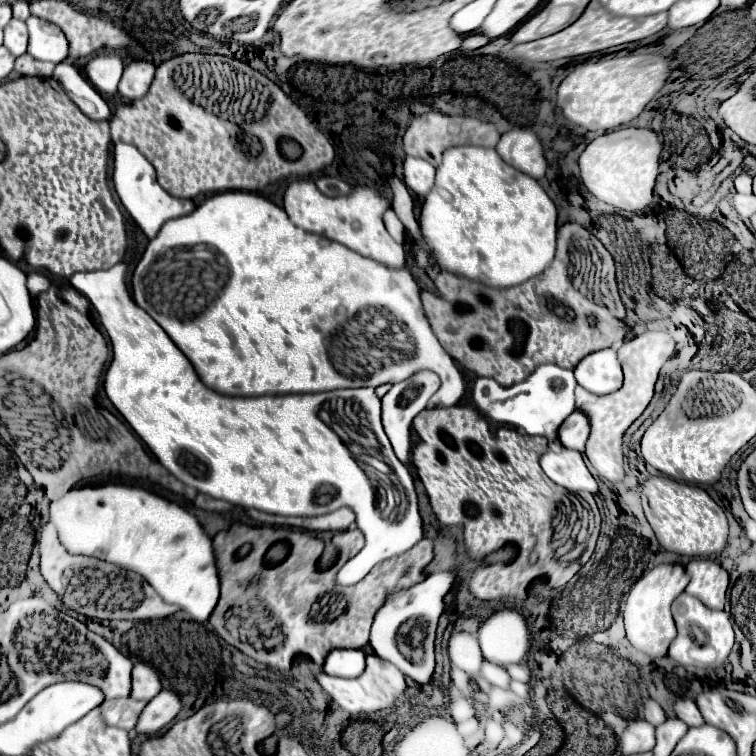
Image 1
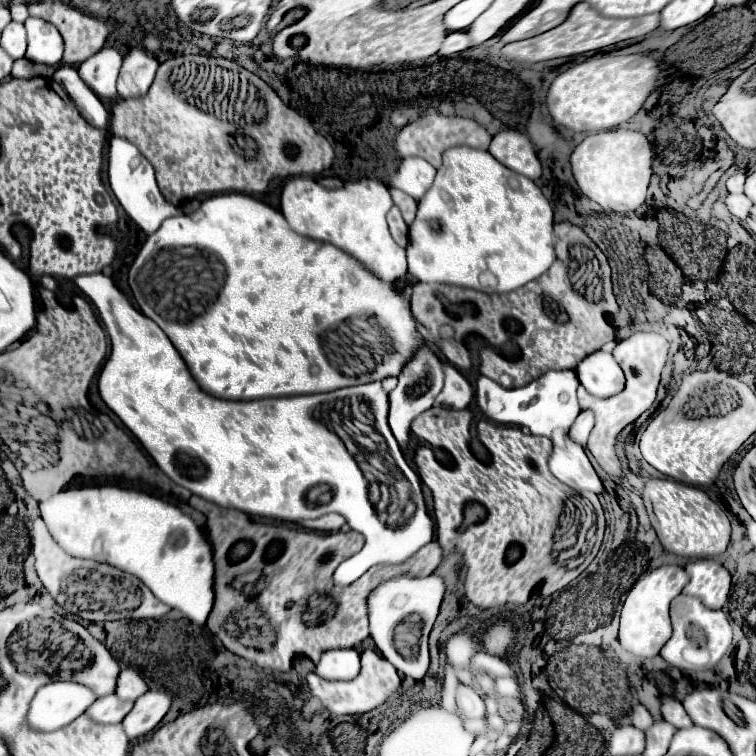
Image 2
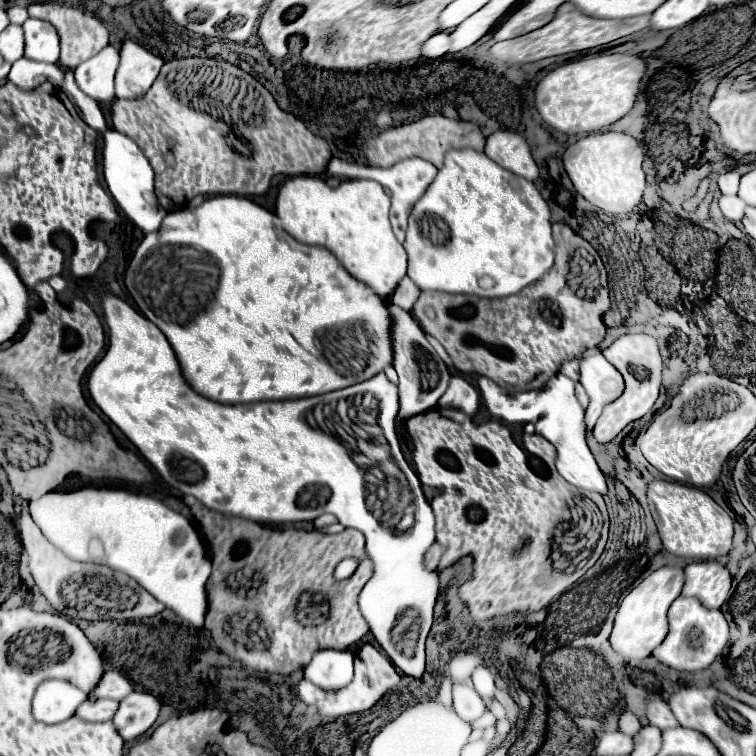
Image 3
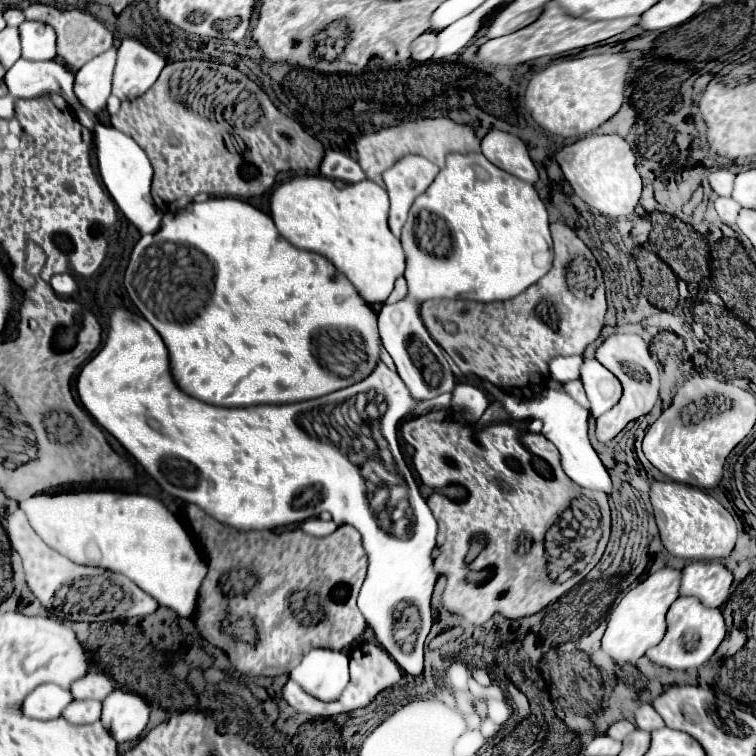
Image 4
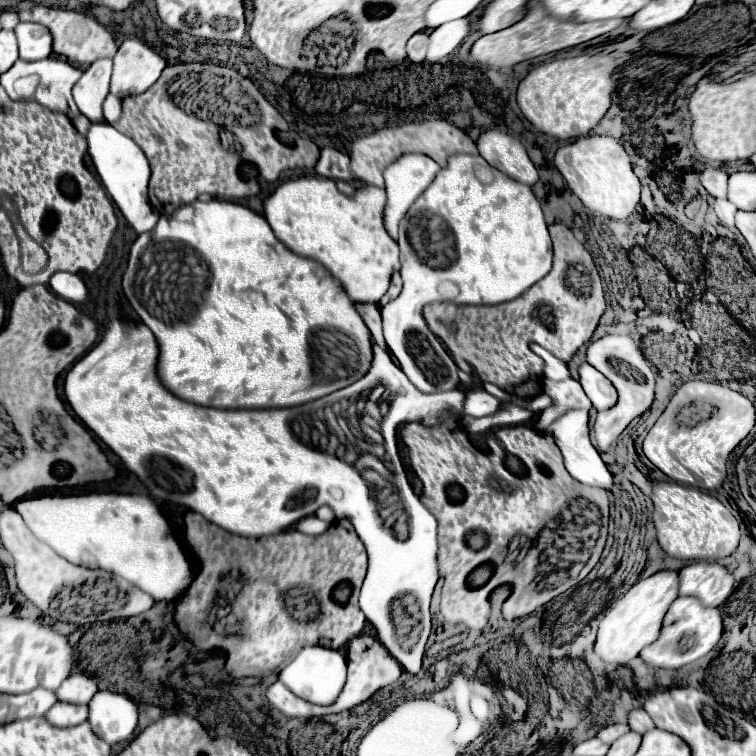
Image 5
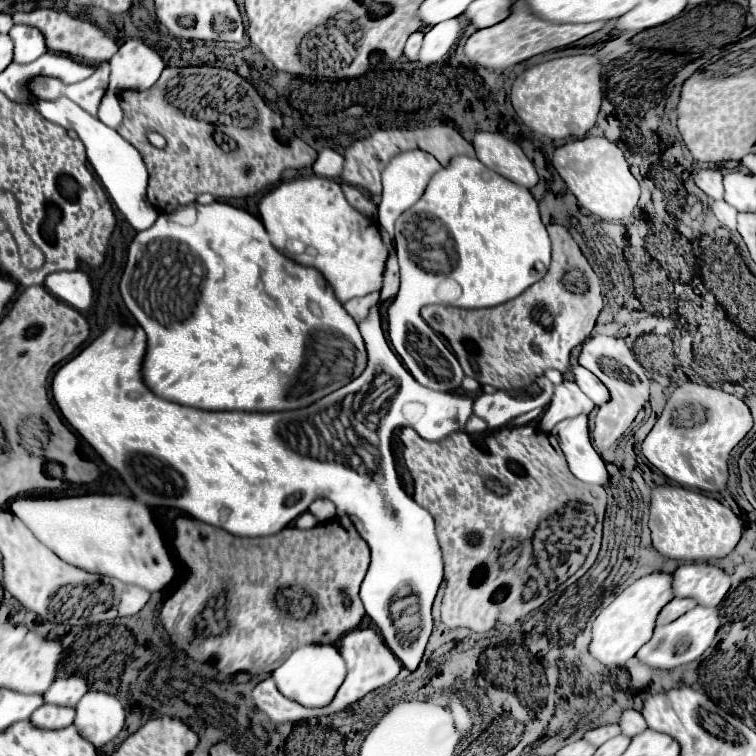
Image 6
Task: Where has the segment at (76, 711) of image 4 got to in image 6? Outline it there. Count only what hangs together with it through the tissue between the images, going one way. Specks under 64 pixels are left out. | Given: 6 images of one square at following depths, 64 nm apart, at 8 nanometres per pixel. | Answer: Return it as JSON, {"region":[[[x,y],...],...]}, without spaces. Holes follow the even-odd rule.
{"region":[[[44,704],[42,708],[38,708],[34,714],[32,714],[32,722],[38,726],[38,728],[50,728],[50,730],[56,730],[56,728],[64,728],[64,726],[70,726],[72,720],[76,716],[76,710],[74,708],[64,708],[64,706],[56,706],[56,704]]]}

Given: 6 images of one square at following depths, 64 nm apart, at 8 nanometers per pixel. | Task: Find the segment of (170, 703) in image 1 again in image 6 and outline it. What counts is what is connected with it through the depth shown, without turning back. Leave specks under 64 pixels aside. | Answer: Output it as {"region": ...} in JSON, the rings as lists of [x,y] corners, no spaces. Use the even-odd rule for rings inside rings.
{"region":[[[88,692],[78,704],[76,704],[76,720],[74,726],[80,728],[80,734],[90,740],[92,744],[106,746],[116,736],[126,732],[126,708],[124,704],[106,692]]]}

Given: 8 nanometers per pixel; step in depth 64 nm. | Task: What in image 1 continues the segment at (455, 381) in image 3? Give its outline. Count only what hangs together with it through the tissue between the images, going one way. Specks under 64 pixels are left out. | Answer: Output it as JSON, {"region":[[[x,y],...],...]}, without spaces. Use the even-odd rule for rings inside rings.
{"region":[[[220,192],[214,194],[212,198],[208,198],[204,204],[200,204],[192,214],[168,220],[162,230],[158,232],[158,236],[154,240],[150,240],[142,260],[138,262],[134,274],[132,274],[132,292],[134,292],[134,300],[140,308],[144,308],[164,330],[166,334],[172,338],[172,342],[186,354],[186,358],[194,364],[200,380],[220,392],[220,394],[228,394],[228,396],[264,396],[264,394],[302,394],[302,392],[326,392],[326,390],[336,390],[336,388],[364,388],[364,386],[382,386],[382,384],[396,384],[400,380],[408,380],[408,376],[414,376],[414,372],[420,370],[432,370],[440,376],[442,386],[440,392],[436,392],[430,400],[428,400],[428,408],[434,406],[456,406],[460,402],[460,398],[464,396],[464,380],[452,360],[452,356],[440,346],[436,334],[430,328],[430,322],[424,314],[422,308],[422,300],[420,300],[420,286],[412,276],[410,270],[410,256],[412,256],[412,242],[404,240],[404,254],[406,254],[406,262],[400,268],[388,268],[386,264],[380,264],[372,258],[364,258],[360,254],[356,254],[354,250],[332,242],[324,236],[316,236],[310,232],[304,232],[300,228],[296,228],[292,224],[292,220],[288,218],[288,214],[284,212],[284,208],[276,206],[274,202],[266,200],[260,194],[254,192]],[[364,308],[384,308],[384,312],[390,314],[390,322],[402,322],[406,336],[390,336],[390,346],[374,346],[378,350],[374,350],[374,354],[348,354],[348,350],[344,352],[336,352],[330,348],[332,340],[336,338],[336,334],[344,332],[344,326],[350,318],[354,318],[360,310]]]}

